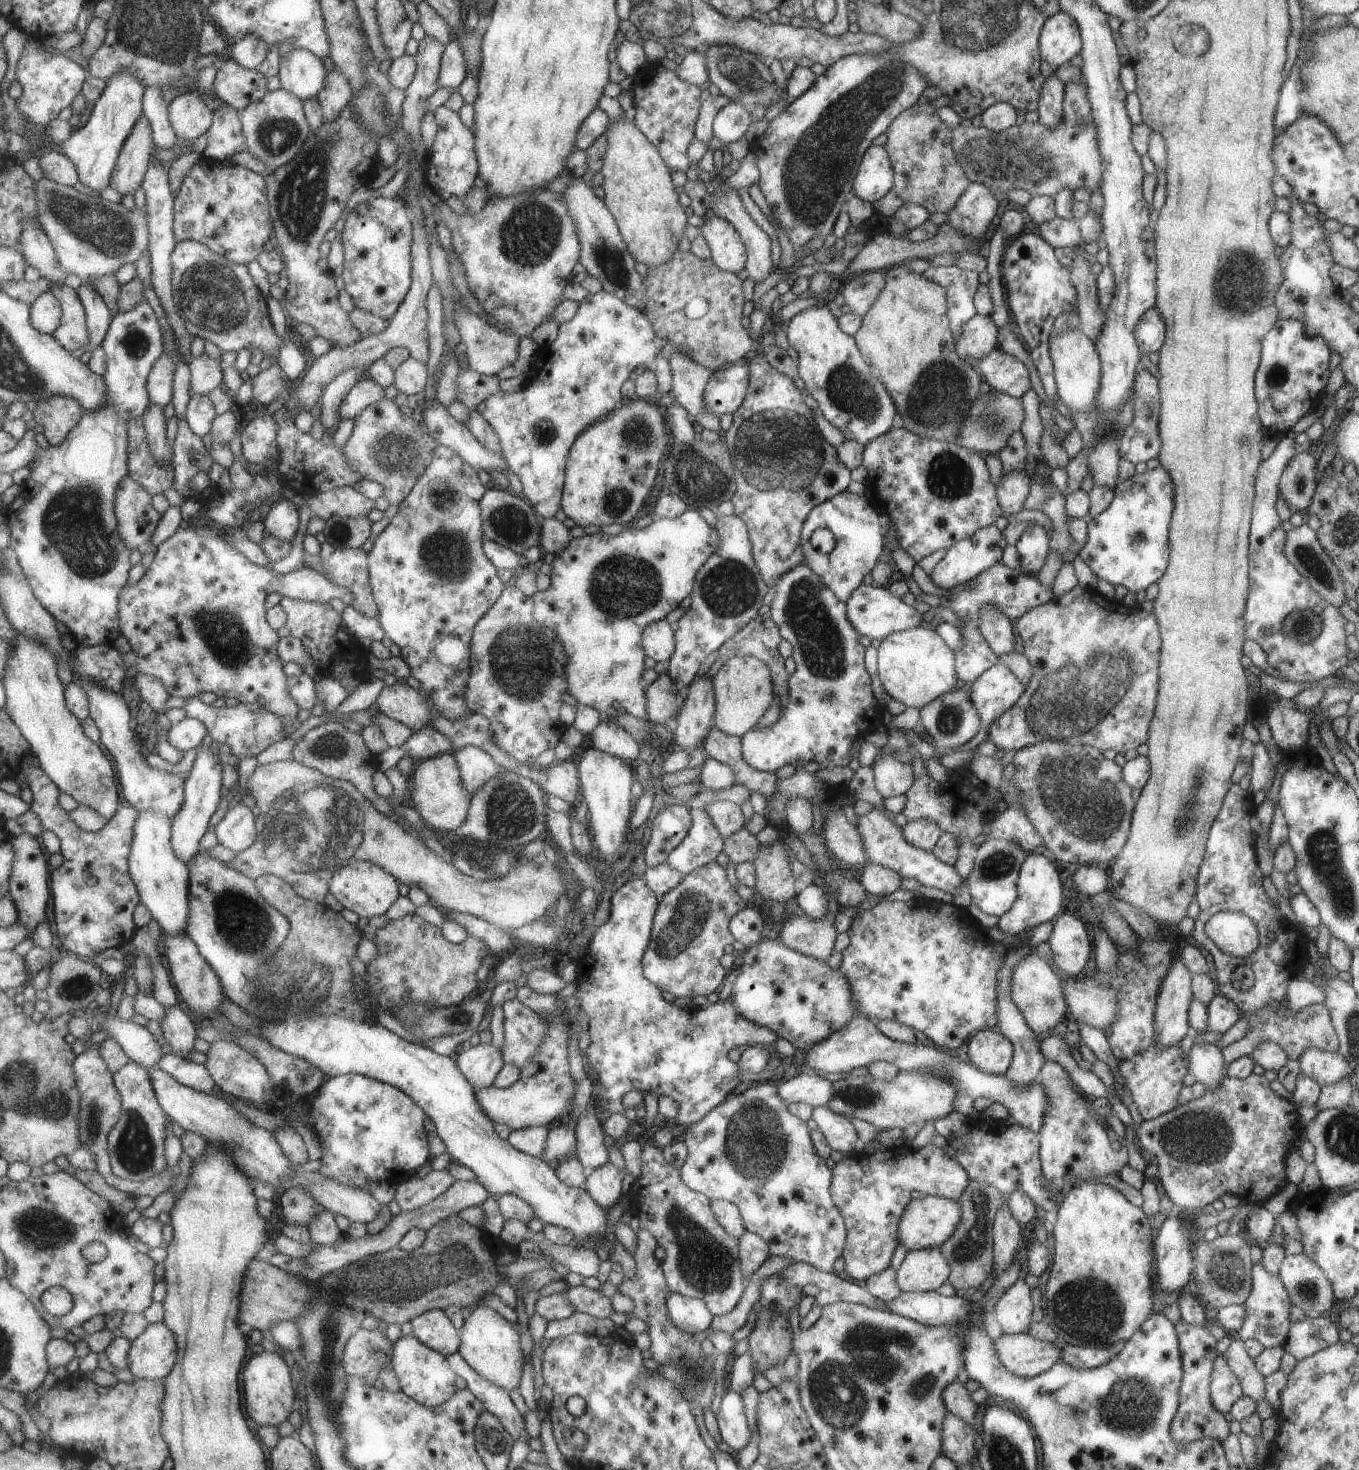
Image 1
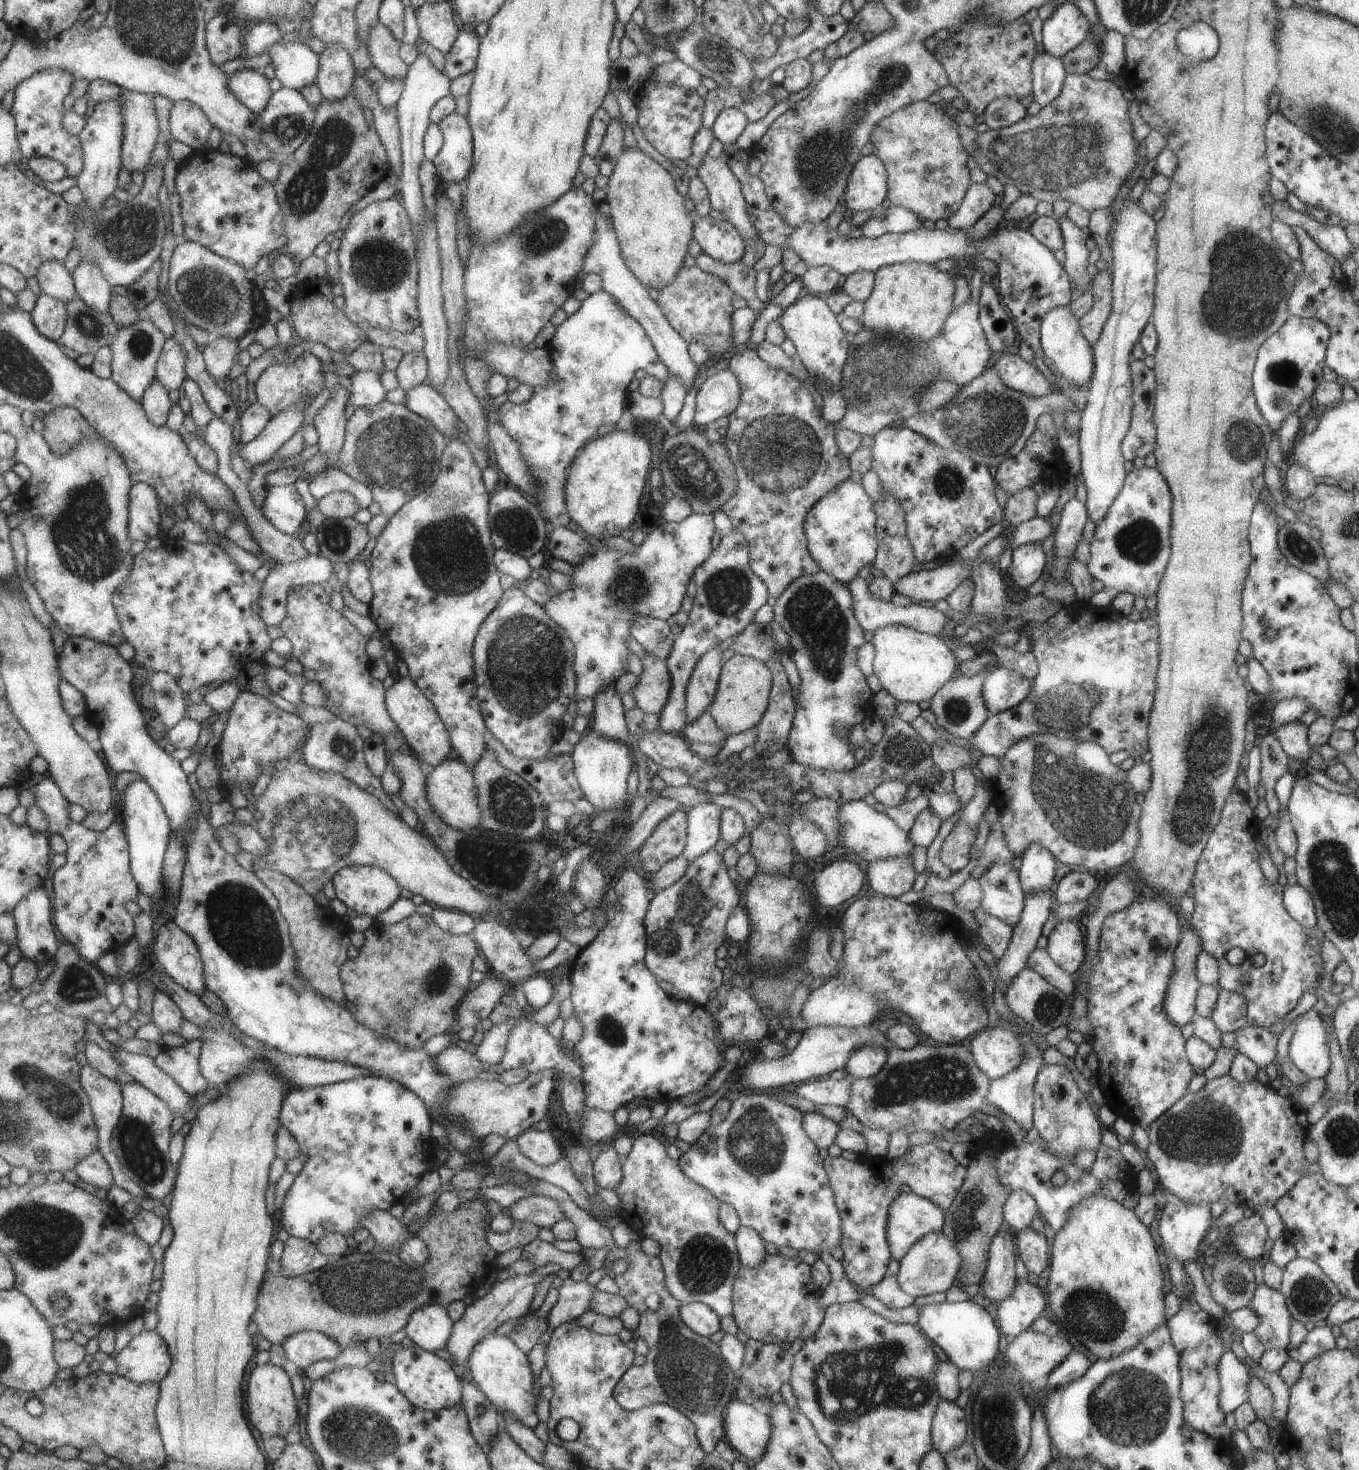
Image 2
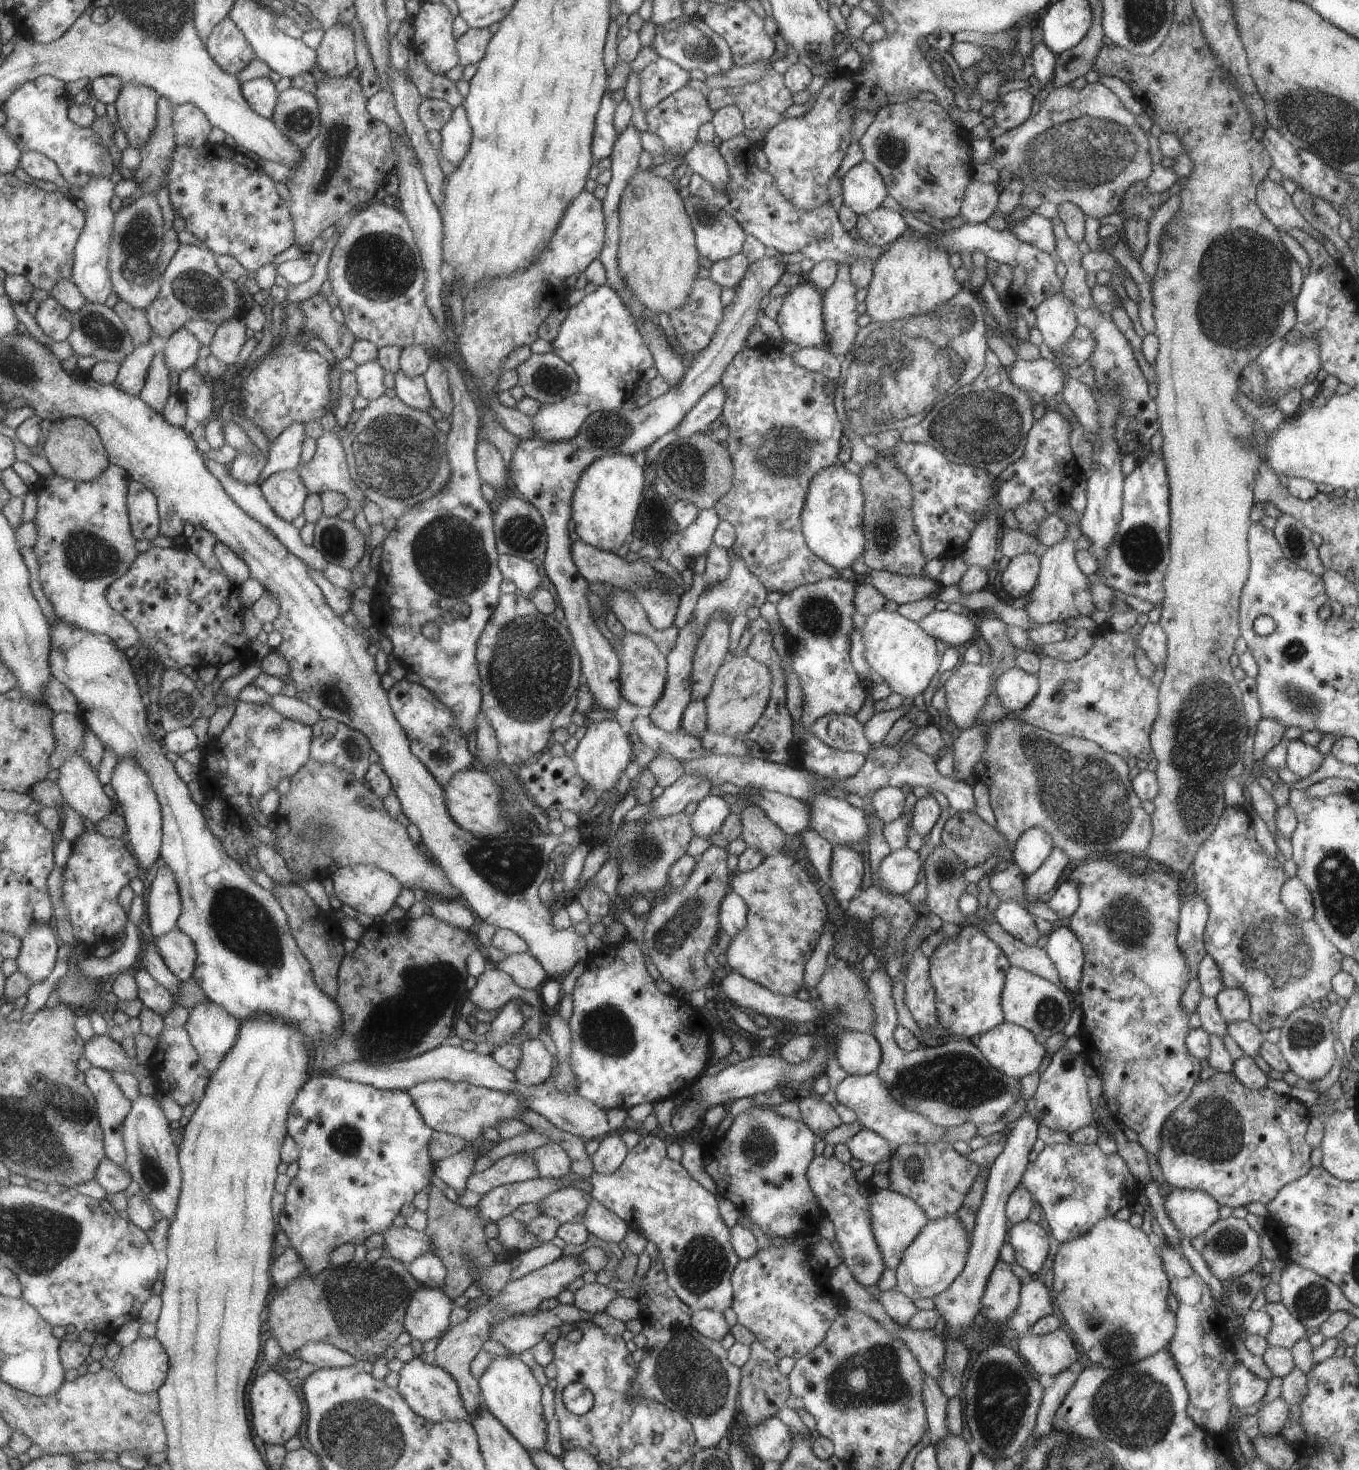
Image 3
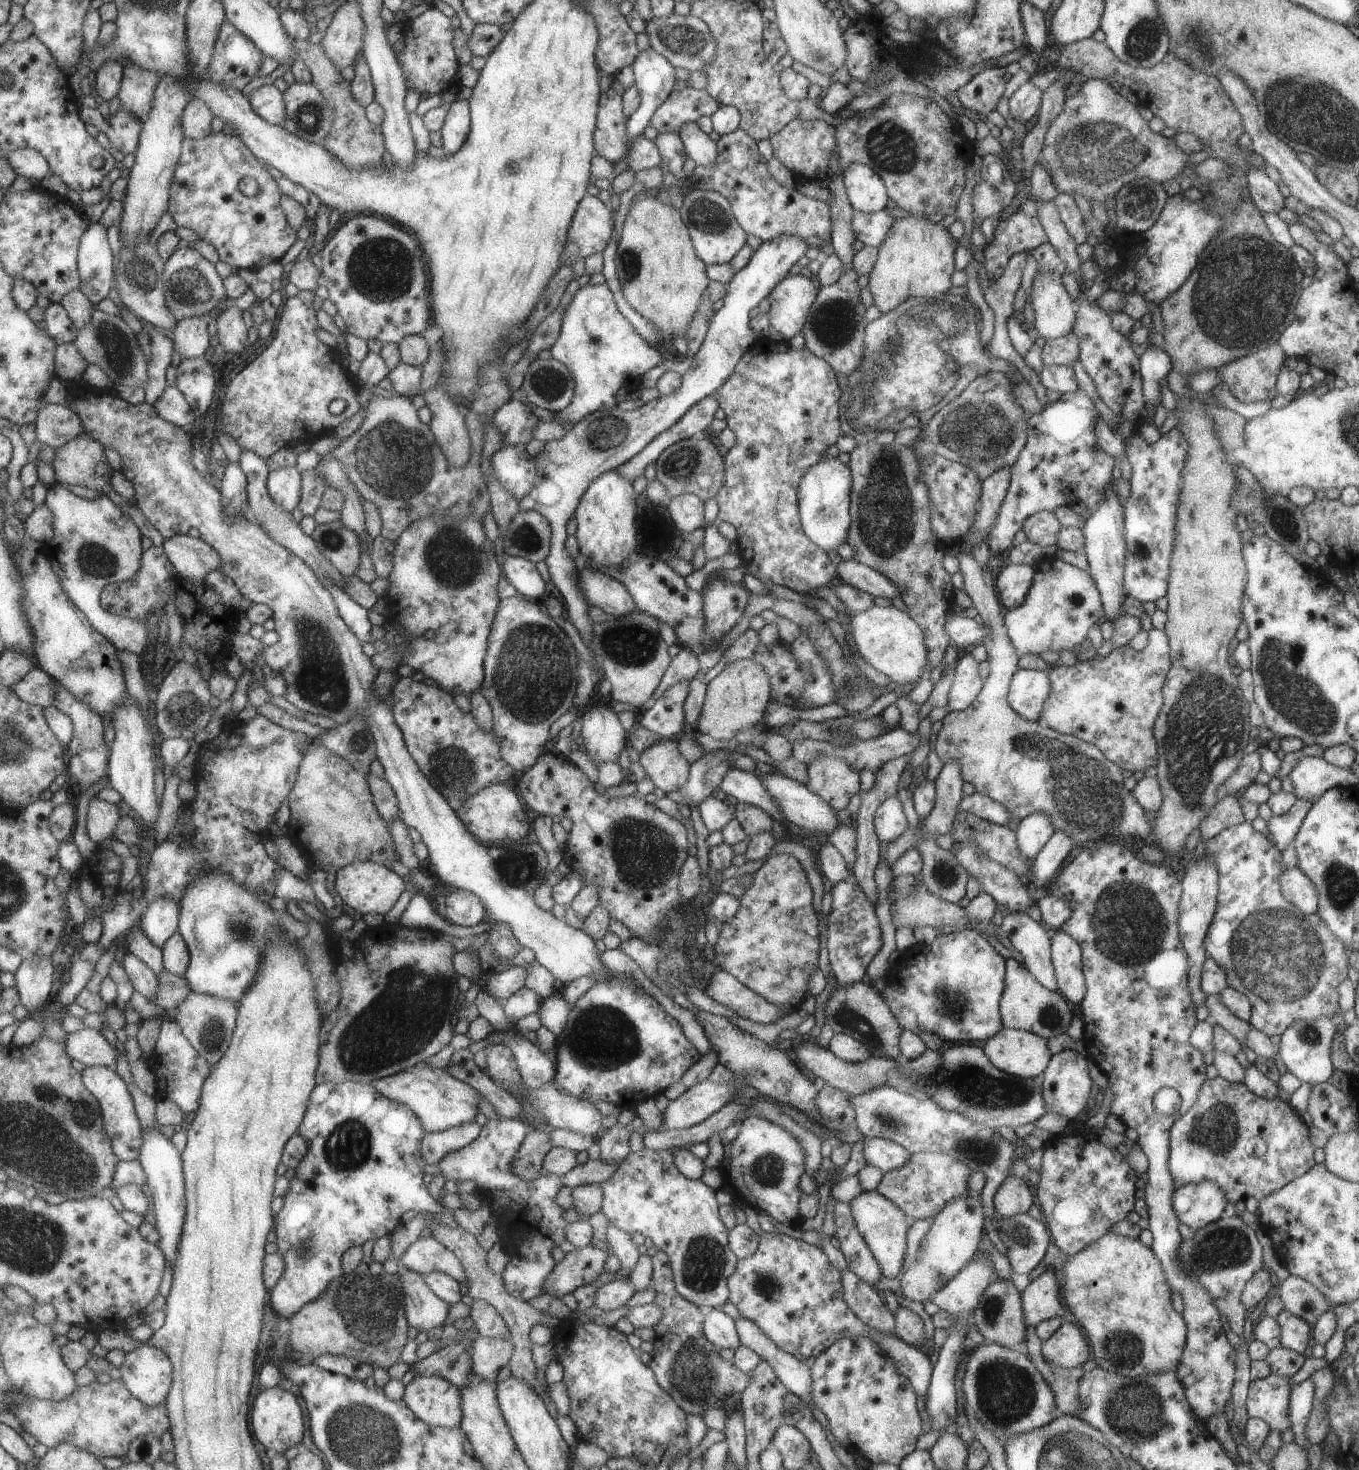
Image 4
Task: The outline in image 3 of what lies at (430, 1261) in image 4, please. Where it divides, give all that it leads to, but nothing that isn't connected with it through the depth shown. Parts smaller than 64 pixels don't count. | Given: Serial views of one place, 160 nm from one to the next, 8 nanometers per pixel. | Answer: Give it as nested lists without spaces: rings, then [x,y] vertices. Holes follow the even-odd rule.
[[[391,1224],[380,1233],[385,1248],[394,1260],[399,1260],[402,1265],[408,1264],[427,1252],[433,1252],[431,1240],[424,1232],[416,1232],[406,1225],[401,1228],[394,1228]]]

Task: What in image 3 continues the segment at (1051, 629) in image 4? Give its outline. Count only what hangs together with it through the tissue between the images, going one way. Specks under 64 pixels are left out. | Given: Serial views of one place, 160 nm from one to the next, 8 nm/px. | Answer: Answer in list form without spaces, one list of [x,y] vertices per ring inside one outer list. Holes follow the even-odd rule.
[[[1076,524],[1067,525],[1065,538],[1046,548],[1039,558],[1040,568],[1036,584],[1030,591],[1029,600],[1025,604],[1025,613],[1035,627],[1049,622],[1065,622],[1075,616],[1091,617],[1096,612],[1091,594],[1089,594],[1088,576],[1085,576],[1075,562],[1075,542],[1081,535],[1081,530]]]

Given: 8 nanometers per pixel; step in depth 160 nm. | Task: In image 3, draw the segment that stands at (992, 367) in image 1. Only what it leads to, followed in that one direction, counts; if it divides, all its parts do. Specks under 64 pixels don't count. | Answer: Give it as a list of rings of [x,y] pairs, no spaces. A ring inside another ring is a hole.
[[[1016,358],[1010,366],[1009,380],[1012,384],[1027,391],[1033,391],[1041,397],[1053,398],[1063,391],[1063,370],[1049,360],[1025,361]]]

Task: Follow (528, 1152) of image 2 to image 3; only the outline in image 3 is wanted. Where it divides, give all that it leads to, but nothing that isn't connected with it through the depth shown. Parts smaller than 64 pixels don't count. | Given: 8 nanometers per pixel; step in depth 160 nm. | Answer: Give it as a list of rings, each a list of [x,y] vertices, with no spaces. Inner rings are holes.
[[[555,1143],[543,1144],[529,1152],[538,1177],[563,1179],[570,1172],[571,1162],[567,1154]]]

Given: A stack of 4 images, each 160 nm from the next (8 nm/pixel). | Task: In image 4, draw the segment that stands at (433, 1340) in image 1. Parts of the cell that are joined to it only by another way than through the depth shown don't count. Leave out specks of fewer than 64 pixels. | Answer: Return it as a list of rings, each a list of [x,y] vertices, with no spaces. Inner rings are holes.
[[[403,1267],[399,1280],[408,1327],[426,1333],[432,1328],[445,1325],[449,1304],[431,1292],[420,1274]]]

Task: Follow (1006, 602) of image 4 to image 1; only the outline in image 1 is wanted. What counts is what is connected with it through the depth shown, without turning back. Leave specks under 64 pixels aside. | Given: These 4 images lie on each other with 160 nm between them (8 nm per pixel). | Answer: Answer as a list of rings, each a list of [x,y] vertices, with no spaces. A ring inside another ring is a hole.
[[[1028,523],[1023,529],[1020,539],[1014,544],[1020,562],[1019,570],[1027,574],[1037,575],[1039,568],[1045,562],[1045,556],[1049,554],[1048,534],[1044,528],[1036,524]]]

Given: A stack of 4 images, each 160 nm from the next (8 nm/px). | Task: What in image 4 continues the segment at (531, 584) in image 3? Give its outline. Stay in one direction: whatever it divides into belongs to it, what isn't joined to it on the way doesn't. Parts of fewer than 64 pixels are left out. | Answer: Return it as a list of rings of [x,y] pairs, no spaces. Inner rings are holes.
[[[505,555],[501,564],[502,576],[517,594],[525,598],[540,600],[547,592],[548,586],[543,582],[533,563],[520,557]]]

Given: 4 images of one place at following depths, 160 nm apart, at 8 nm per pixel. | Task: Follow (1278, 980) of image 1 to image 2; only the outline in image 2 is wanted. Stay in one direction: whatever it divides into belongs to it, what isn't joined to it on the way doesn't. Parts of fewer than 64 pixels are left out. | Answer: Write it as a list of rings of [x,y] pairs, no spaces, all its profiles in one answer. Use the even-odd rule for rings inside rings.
[[[1236,789],[1227,795],[1220,812],[1219,822],[1212,828],[1201,851],[1191,879],[1194,911],[1188,924],[1195,929],[1201,939],[1202,950],[1210,954],[1218,968],[1217,984],[1221,989],[1240,993],[1239,982],[1242,977],[1255,976],[1255,996],[1245,996],[1247,1025],[1268,1027],[1281,1023],[1283,1016],[1291,1012],[1299,997],[1305,992],[1319,994],[1319,982],[1323,976],[1323,962],[1319,955],[1321,944],[1317,938],[1321,934],[1317,927],[1301,926],[1293,920],[1282,905],[1283,887],[1279,883],[1269,882],[1258,865],[1258,854],[1255,848],[1260,821],[1253,815],[1246,795]],[[1263,954],[1264,962],[1255,966],[1252,956]]]

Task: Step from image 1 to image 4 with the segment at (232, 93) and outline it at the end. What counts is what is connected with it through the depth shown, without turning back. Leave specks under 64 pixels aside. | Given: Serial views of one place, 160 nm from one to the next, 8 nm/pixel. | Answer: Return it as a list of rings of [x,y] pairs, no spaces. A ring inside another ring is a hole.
[[[271,84],[261,86],[250,94],[250,102],[261,118],[270,124],[285,127],[288,114],[285,106],[284,92]]]

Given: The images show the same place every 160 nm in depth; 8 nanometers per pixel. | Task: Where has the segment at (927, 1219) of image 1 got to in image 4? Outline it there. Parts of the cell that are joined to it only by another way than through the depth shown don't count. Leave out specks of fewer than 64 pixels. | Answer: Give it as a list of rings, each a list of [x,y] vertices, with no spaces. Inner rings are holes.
[[[876,1190],[862,1191],[850,1201],[851,1216],[857,1232],[871,1252],[881,1270],[881,1277],[893,1279],[901,1272],[906,1252],[907,1230],[911,1220],[901,1208],[897,1208],[889,1198],[882,1196]]]

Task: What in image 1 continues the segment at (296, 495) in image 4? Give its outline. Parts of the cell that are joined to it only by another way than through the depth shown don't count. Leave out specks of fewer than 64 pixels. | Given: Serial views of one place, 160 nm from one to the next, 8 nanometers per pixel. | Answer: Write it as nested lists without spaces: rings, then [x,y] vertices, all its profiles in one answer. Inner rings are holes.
[[[281,499],[273,504],[263,523],[273,536],[293,541],[297,536],[297,506],[291,500]]]

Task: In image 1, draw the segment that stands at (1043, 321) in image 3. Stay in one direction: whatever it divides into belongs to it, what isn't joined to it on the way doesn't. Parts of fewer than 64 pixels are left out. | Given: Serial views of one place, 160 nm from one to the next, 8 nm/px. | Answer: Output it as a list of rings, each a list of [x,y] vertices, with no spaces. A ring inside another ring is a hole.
[[[1078,327],[1065,329],[1048,336],[1048,355],[1052,362],[1053,376],[1059,400],[1071,412],[1094,410],[1094,400],[1100,385],[1100,360],[1095,352],[1094,342]]]

